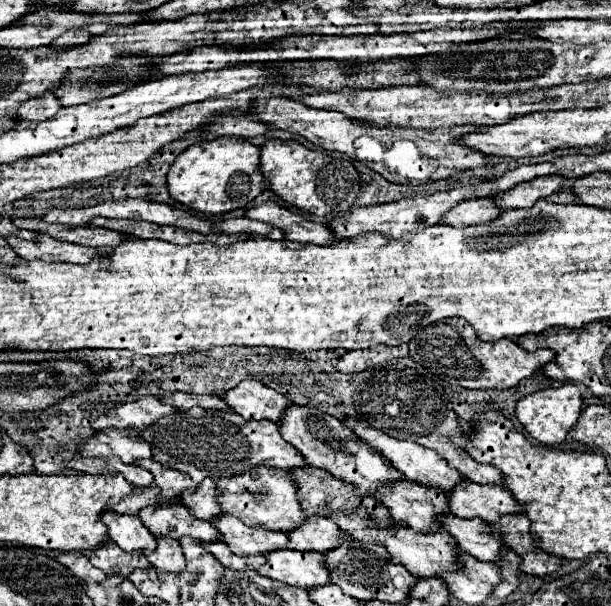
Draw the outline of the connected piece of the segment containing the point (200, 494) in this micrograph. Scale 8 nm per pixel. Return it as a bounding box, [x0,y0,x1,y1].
[180,480,220,520]

